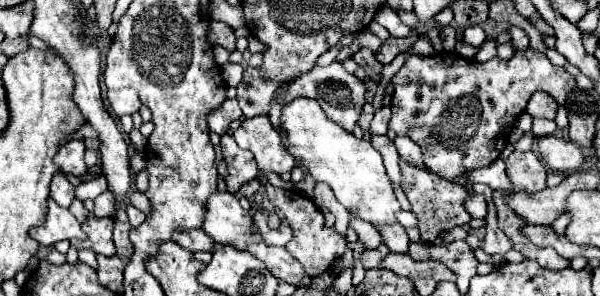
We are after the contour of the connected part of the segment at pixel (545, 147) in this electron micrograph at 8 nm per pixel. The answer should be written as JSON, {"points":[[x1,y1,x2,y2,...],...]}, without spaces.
{"points":[[541,137,537,139,539,145,539,153,541,159,545,161,545,165,551,171,557,173,571,173,571,171,579,171,583,167,583,151,579,145,575,145,573,141,565,141,561,137]]}

